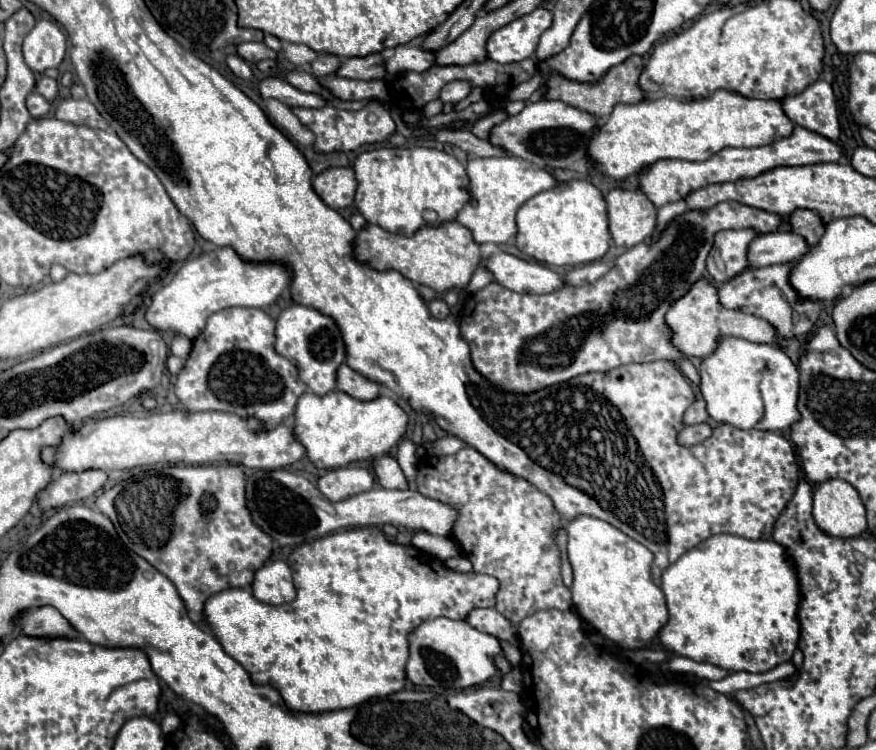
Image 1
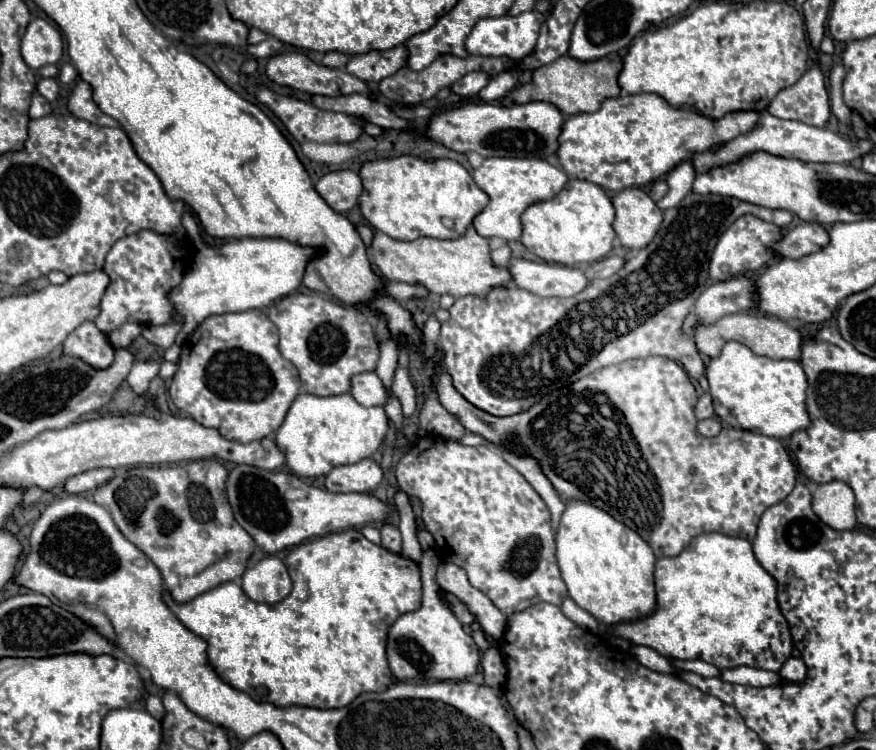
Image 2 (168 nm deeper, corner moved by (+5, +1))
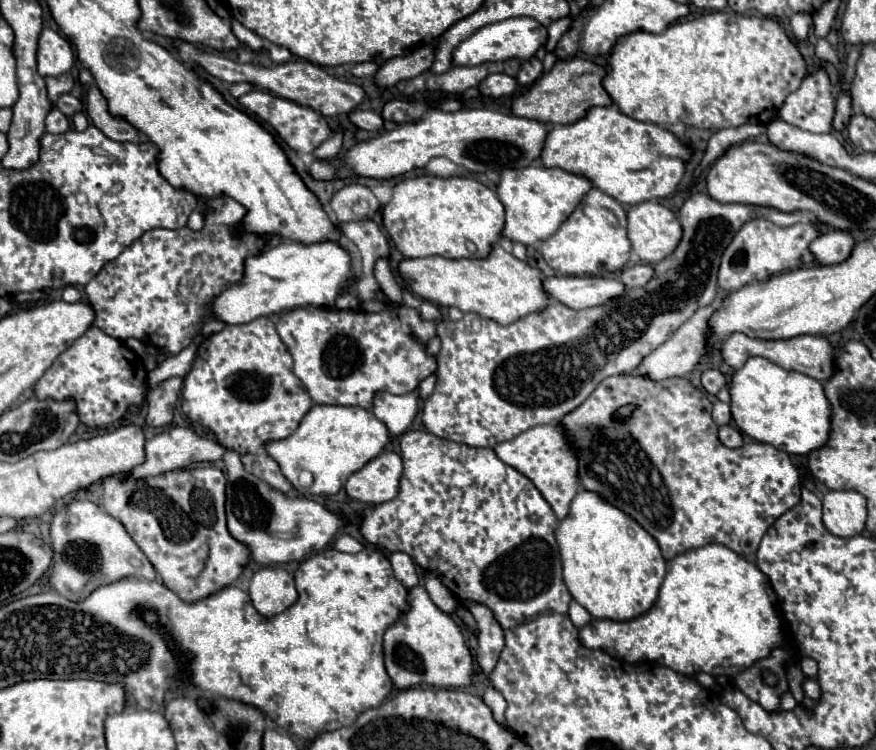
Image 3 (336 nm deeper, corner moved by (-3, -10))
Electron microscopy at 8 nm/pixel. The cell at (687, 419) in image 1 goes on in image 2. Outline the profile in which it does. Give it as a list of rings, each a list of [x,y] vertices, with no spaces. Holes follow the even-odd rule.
[[[706,392],[704,396],[700,396],[698,404],[696,404],[696,418],[704,420],[704,418],[714,418],[714,408],[712,408],[712,396]]]

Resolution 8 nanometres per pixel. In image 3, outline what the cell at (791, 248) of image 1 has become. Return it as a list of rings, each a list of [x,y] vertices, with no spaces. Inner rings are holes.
[[[830,231],[830,233],[822,233],[818,235],[812,243],[810,243],[810,251],[814,255],[814,259],[822,265],[832,265],[832,263],[840,263],[844,261],[850,251],[852,251],[854,239],[850,233],[846,231]]]

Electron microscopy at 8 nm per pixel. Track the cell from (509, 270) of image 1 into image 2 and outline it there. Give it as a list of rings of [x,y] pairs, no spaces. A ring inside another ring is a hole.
[[[512,258],[510,274],[514,276],[514,284],[518,288],[524,288],[536,296],[570,298],[588,286],[588,278],[580,268],[562,264]]]

